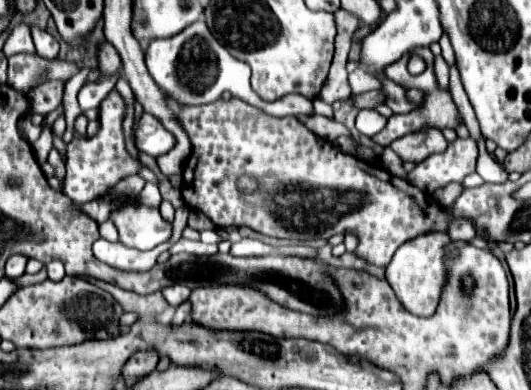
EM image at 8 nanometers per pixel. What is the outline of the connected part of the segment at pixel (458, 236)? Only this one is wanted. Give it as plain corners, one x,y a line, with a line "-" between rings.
450,218
447,233
454,241
469,242
473,237
476,236
471,222
464,220
464,218

